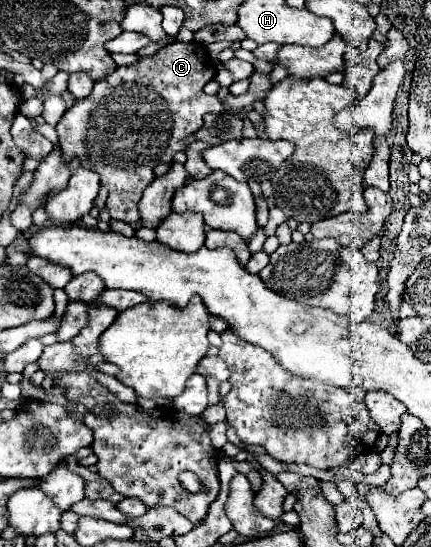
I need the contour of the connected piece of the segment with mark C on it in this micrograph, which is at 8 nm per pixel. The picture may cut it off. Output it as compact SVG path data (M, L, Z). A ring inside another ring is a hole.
M197 41L191 43L171 43L159 49L151 57L143 57L129 67L117 67L113 73L105 77L105 81L97 81L89 99L79 99L71 109L65 111L57 125L59 147L63 161L79 159L81 167L99 173L101 183L109 189L107 211L111 219L119 219L125 223L139 223L139 201L143 197L145 187L155 179L153 167L159 163L171 163L177 151L185 151L185 139L203 127L205 113L227 113L227 107L219 101L217 95L203 93L207 81L215 77L215 65L211 65L205 57L205 47Z

